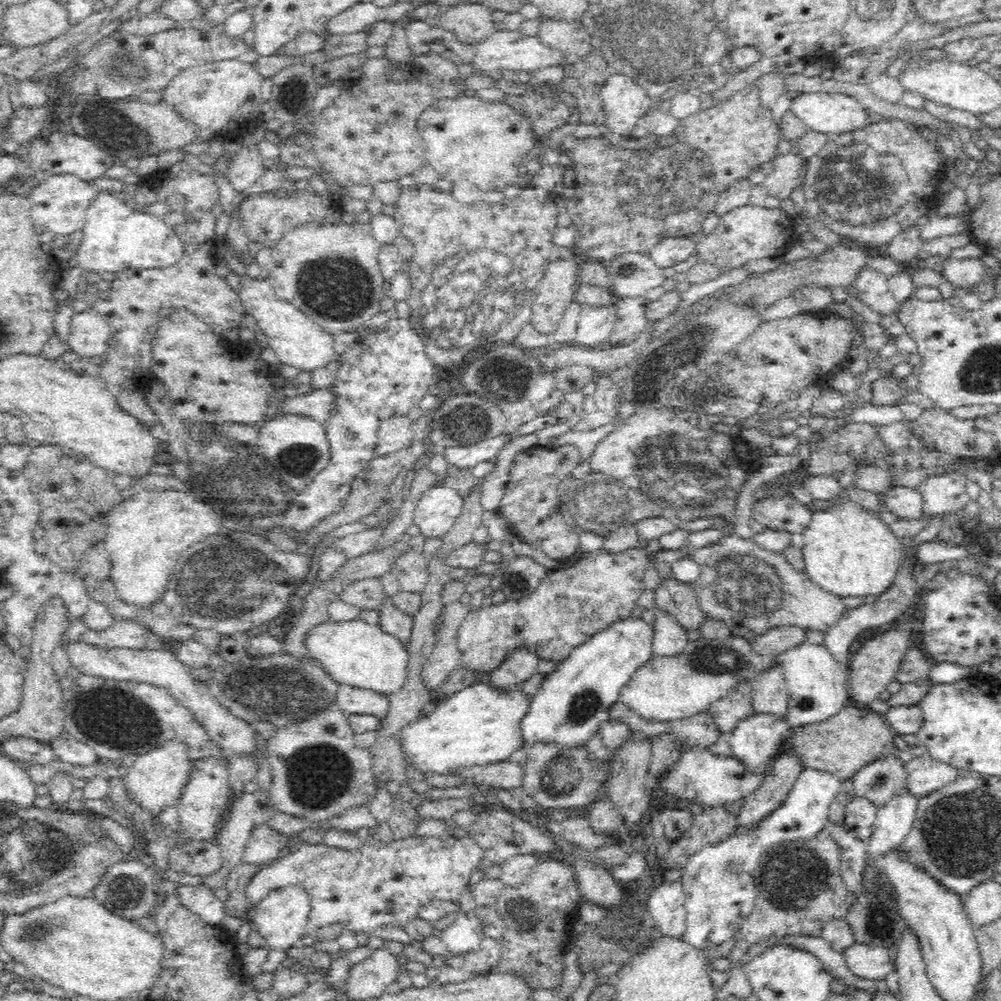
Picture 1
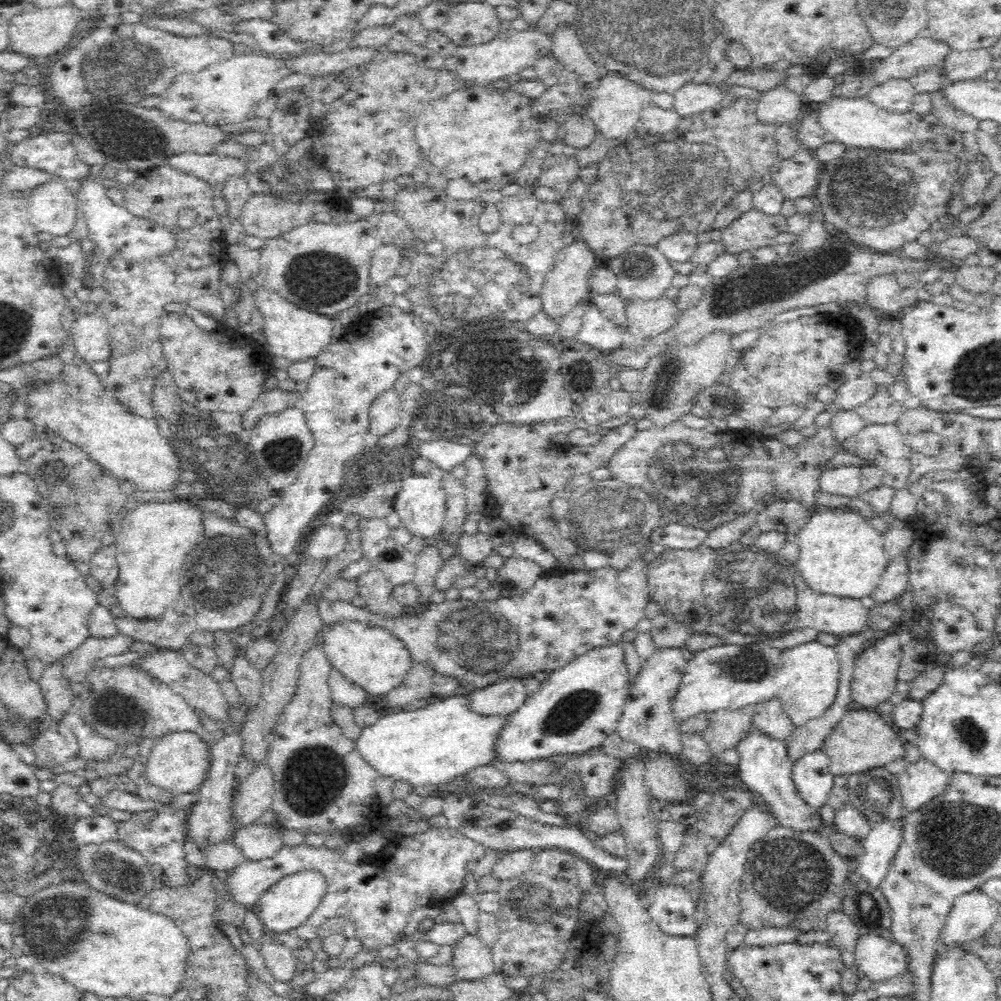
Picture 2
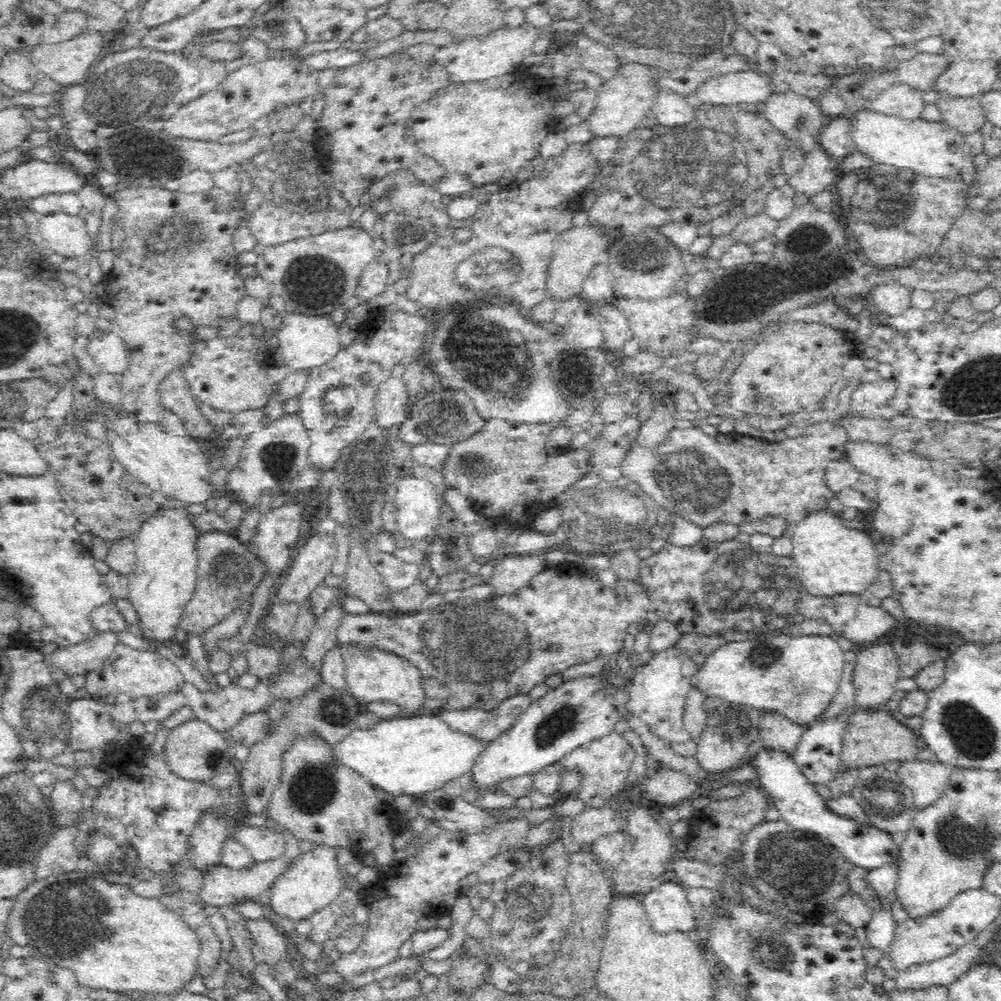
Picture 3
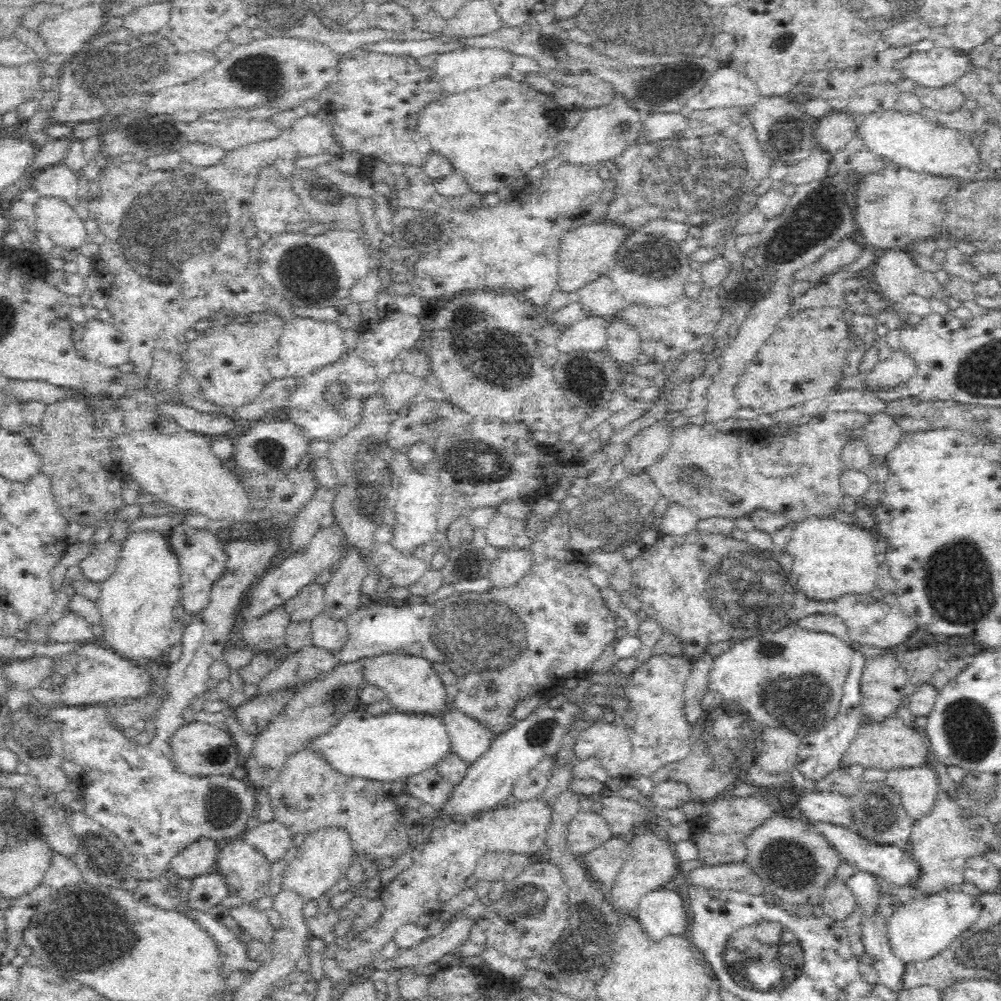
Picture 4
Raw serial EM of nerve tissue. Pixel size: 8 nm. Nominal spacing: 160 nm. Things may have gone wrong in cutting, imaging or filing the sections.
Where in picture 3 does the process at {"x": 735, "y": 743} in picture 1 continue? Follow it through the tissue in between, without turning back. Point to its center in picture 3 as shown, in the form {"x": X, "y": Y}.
{"x": 865, "y": 847}

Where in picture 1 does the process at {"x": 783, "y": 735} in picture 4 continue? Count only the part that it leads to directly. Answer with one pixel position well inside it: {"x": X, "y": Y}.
{"x": 770, "y": 694}

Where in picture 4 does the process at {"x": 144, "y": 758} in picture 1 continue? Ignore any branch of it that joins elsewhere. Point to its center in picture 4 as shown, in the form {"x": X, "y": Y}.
{"x": 199, "y": 748}

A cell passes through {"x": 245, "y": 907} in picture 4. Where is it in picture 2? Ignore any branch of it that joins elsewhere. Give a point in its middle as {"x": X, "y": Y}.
{"x": 280, "y": 961}

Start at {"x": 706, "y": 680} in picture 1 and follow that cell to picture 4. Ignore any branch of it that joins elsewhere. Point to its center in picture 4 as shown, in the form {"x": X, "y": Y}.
{"x": 792, "y": 679}

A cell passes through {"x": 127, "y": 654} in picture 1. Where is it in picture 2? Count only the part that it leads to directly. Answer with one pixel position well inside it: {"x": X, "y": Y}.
{"x": 201, "y": 690}

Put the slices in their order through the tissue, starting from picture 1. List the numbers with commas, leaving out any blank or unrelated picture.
1, 2, 3, 4

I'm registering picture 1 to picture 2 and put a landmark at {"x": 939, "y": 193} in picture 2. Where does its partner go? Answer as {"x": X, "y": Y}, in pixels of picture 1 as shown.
{"x": 928, "y": 182}

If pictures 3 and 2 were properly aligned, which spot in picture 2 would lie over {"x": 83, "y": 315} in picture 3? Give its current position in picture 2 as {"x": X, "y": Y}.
{"x": 75, "y": 300}

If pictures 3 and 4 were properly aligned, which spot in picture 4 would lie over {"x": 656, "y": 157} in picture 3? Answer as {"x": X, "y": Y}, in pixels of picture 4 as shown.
{"x": 648, "y": 169}

